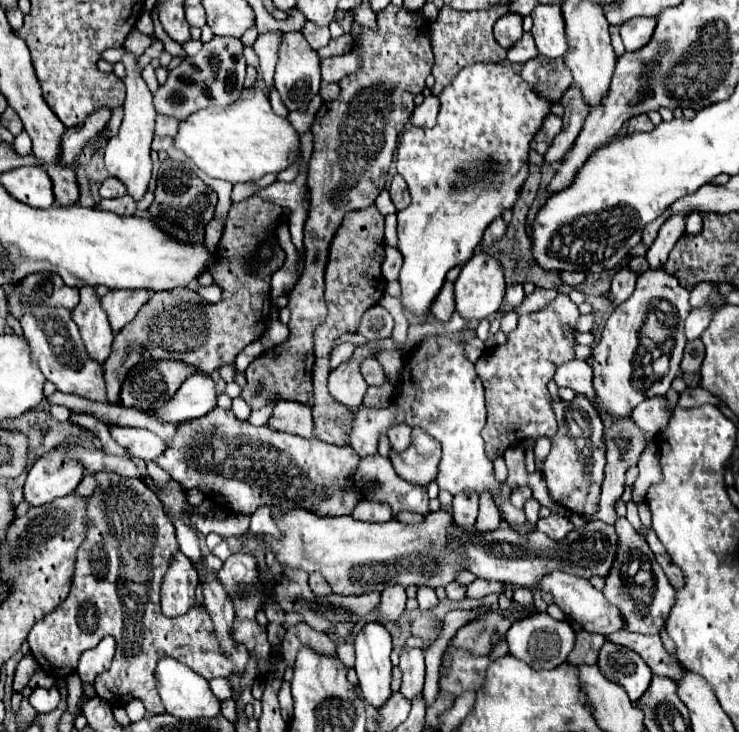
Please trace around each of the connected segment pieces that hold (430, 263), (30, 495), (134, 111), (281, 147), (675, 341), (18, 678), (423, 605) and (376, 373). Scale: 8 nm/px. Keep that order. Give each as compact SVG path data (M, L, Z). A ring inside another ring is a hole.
M474 63L474 65L468 65L466 69L462 69L456 79L440 93L440 113L438 113L438 123L432 127L432 129L422 129L422 127L414 127L410 125L402 137L400 137L400 143L398 143L398 153L396 153L396 165L398 165L398 173L404 177L404 181L408 183L408 189L410 189L410 195L412 195L412 203L404 209L404 211L398 211L398 251L402 253L404 257L404 265L400 269L400 275L398 275L398 281L400 281L400 287L402 287L402 293L400 293L400 303L404 307L404 311L408 311L410 315L414 315L416 319L422 319L426 321L428 315L430 315L430 305L434 303L434 299L438 297L444 281L446 281L446 273L456 267L456 265L464 265L472 255L474 255L474 249L476 245L480 243L482 239L482 233L486 231L486 227L498 219L506 209L514 207L516 199L518 199L518 193L520 193L520 187L522 183L526 181L528 177L528 149L530 149L530 139L534 137L534 133L540 129L544 117L550 113L550 103L542 97L538 97L534 91L530 91L530 85L526 85L518 73L514 73L512 65L500 65L500 63Z
M64 443L58 449L46 453L28 471L24 483L24 499L30 505L42 507L58 497L70 495L82 481L84 467L76 461L64 461L64 453L60 453L66 447L68 445Z
M124 51L122 55L122 65L126 67L126 77L124 77L124 85L126 85L126 103L124 103L124 119L120 125L118 135L108 139L106 145L106 153L104 153L104 163L106 169L112 177L116 177L118 181L122 181L128 189L128 195L134 197L134 201L142 201L146 191L148 191L148 183L152 177L152 159L150 159L150 145L152 145L152 137L154 137L154 119L156 119L156 111L152 105L152 93L146 85L146 81L142 79L142 73L138 69L138 59L134 57L134 53Z
M254 87L254 89L244 89L242 97L228 107L202 109L198 113L192 113L186 121L180 123L178 135L174 137L174 147L180 149L182 153L186 153L206 175L216 177L216 179L224 179L230 183L244 183L244 181L260 179L266 173L284 171L296 159L298 149L300 149L300 139L298 139L294 127L290 125L290 121L278 117L272 111L270 101L264 95L264 91Z
M656 269L656 271L644 271L638 281L636 281L636 291L632 293L632 297L628 299L628 303L624 303L622 307L618 305L614 309L614 313L610 315L604 331L602 331L602 339L594 349L594 391L596 391L596 401L598 401L598 409L600 409L600 417L604 421L604 427L610 429L612 425L616 425L616 417L626 419L632 409L656 395L666 395L670 389L670 383L674 381L674 377L680 371L680 359L682 359L682 351L686 345L686 337L684 337L684 321L686 321L686 311L690 313L690 305L688 305L688 291L682 289L678 285L678 279L674 275L668 275L664 269ZM666 299L672 305L676 323L672 321L672 325L676 327L668 327L668 339L664 339L662 345L656 345L658 349L654 349L654 353L650 355L668 355L670 359L670 371L664 377L656 377L654 369L652 369L652 361L654 357L642 357L638 353L638 345L640 345L640 329L642 325L646 325L648 321L648 311L652 307L654 301Z
M24 655L22 661L16 667L16 675L14 675L14 695L12 695L12 711L18 715L20 709L20 701L22 701L22 689L28 685L28 681L36 675L38 671L38 663L34 661L32 655Z
M420 587L420 589L418 589L416 599L418 599L420 609L424 609L424 611L434 609L434 607L439 603L439 599L436 597L436 593L434 593L434 589L432 589L432 587Z
M372 357L362 359L360 371L362 371L362 377L366 379L368 385L382 385L382 381L384 381L384 369L380 367L380 363L376 359L372 359Z

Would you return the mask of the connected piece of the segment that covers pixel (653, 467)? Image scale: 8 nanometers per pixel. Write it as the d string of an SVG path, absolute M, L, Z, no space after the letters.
M650 439L650 443L646 445L646 449L644 449L640 461L638 461L638 471L640 471L640 475L638 475L638 479L632 487L632 499L636 503L642 503L648 487L662 479L660 461L658 461L658 447L656 447L654 439Z

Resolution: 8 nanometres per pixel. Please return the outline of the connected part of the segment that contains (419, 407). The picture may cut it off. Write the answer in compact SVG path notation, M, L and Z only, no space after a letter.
M466 329L464 331L464 341L456 343L448 337L426 337L408 357L406 357L406 365L402 371L402 391L406 391L404 395L396 395L392 405L386 409L374 409L374 407L360 407L356 411L354 417L354 425L350 431L350 447L360 455L360 457L368 457L374 455L378 449L378 441L380 435L388 433L394 425L406 423L410 427L420 427L426 433L430 433L434 439L440 441L442 445L442 461L440 461L440 479L436 479L436 483L440 485L440 489L448 491L448 493L458 493L462 489L474 489L478 495L482 495L484 491L488 491L492 495L492 499L496 501L496 505L502 503L502 489L500 483L494 477L494 465L490 461L490 457L486 457L486 449L484 449L484 441L482 441L482 429L486 425L486 405L484 405L484 387L482 381L476 373L474 363L466 357L466 343L470 343L476 337L476 331Z

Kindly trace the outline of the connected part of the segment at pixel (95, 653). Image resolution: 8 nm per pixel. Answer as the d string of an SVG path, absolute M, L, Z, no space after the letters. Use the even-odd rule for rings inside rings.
M104 637L94 649L82 653L76 669L80 679L84 683L94 683L94 677L110 667L114 653L116 653L116 641L112 637Z

